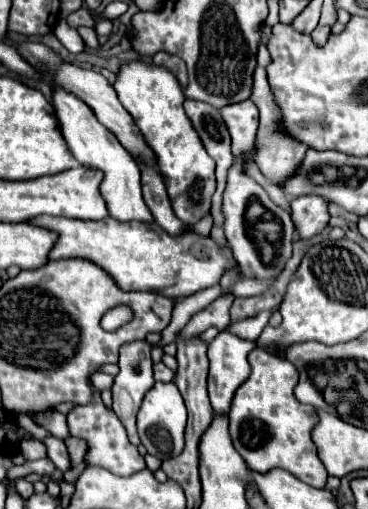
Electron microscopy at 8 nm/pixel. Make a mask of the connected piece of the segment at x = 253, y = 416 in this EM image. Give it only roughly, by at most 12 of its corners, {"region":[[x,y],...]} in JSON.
{"region":[[264,349],[232,399],[228,429],[250,471],[324,489],[316,409],[298,371]]}

